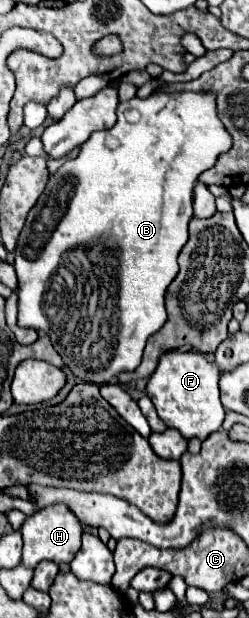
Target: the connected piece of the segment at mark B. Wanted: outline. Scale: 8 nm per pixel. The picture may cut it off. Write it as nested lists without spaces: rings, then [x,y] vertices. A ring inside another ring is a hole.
[[[176,91],[176,93],[152,93],[146,99],[134,97],[130,101],[124,101],[118,105],[118,121],[108,131],[96,131],[82,147],[76,159],[66,161],[54,175],[50,175],[48,185],[44,193],[40,195],[38,203],[30,211],[26,225],[20,233],[18,247],[16,247],[16,275],[18,275],[18,325],[20,327],[32,327],[36,331],[48,333],[52,339],[54,349],[64,359],[64,365],[70,367],[70,371],[90,383],[112,383],[118,373],[122,371],[134,371],[140,365],[144,345],[150,335],[154,335],[164,323],[166,323],[166,309],[164,309],[164,293],[168,285],[174,281],[178,273],[178,253],[188,241],[188,223],[194,217],[192,215],[192,189],[200,173],[210,169],[216,159],[232,149],[232,137],[224,129],[224,123],[220,121],[216,113],[216,95],[212,91],[206,93],[194,93],[194,91]],[[126,111],[138,111],[138,121],[130,123],[126,119]]]

